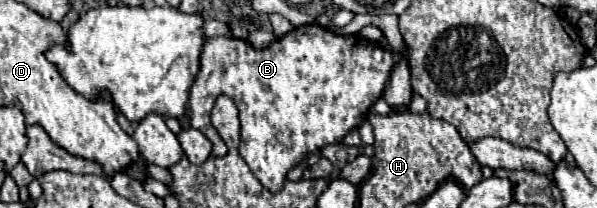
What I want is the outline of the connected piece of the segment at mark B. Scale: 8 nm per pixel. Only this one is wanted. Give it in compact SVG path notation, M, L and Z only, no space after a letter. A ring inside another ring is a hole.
M316 23L296 27L262 49L254 47L246 39L208 37L204 41L204 49L200 55L200 71L190 89L188 99L190 125L210 139L212 157L226 155L228 147L214 129L210 121L210 111L218 95L232 97L240 113L238 153L244 157L254 177L268 191L282 191L282 183L286 181L290 169L294 169L298 163L302 163L312 153L324 149L326 145L342 141L348 131L352 131L364 121L364 115L368 115L370 107L380 99L396 61L398 55L378 47L376 43L364 39L362 35L350 35L350 37L336 35Z

